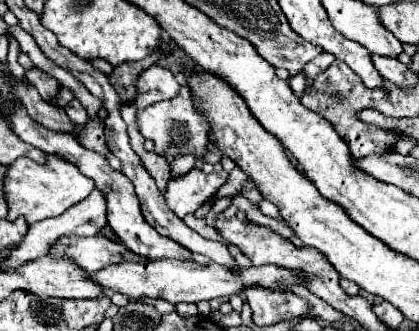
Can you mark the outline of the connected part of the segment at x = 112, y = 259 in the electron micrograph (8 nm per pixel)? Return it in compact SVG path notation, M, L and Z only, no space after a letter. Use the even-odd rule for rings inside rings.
M103 235L95 237L61 237L49 249L51 257L67 257L75 261L75 265L83 267L87 273L105 269L107 265L123 263L123 261L137 261L145 263L147 259L131 253L123 243L113 243Z

